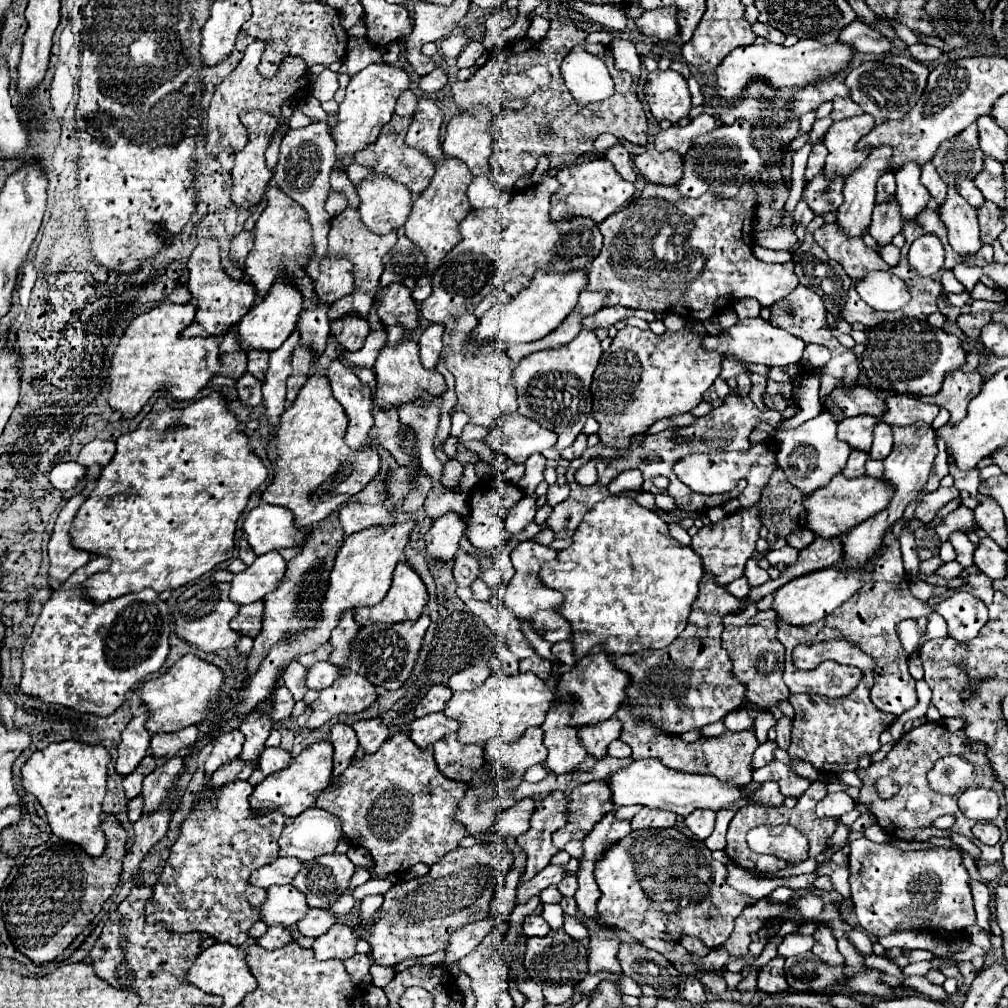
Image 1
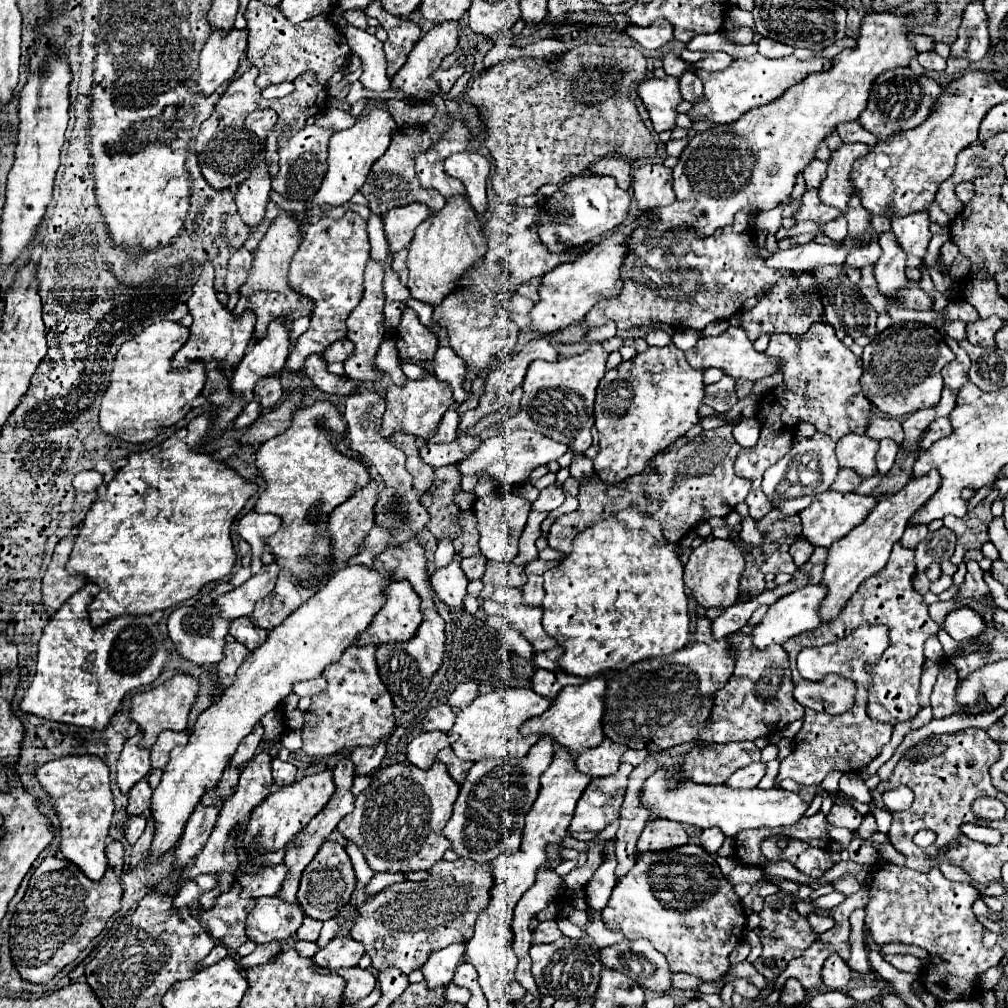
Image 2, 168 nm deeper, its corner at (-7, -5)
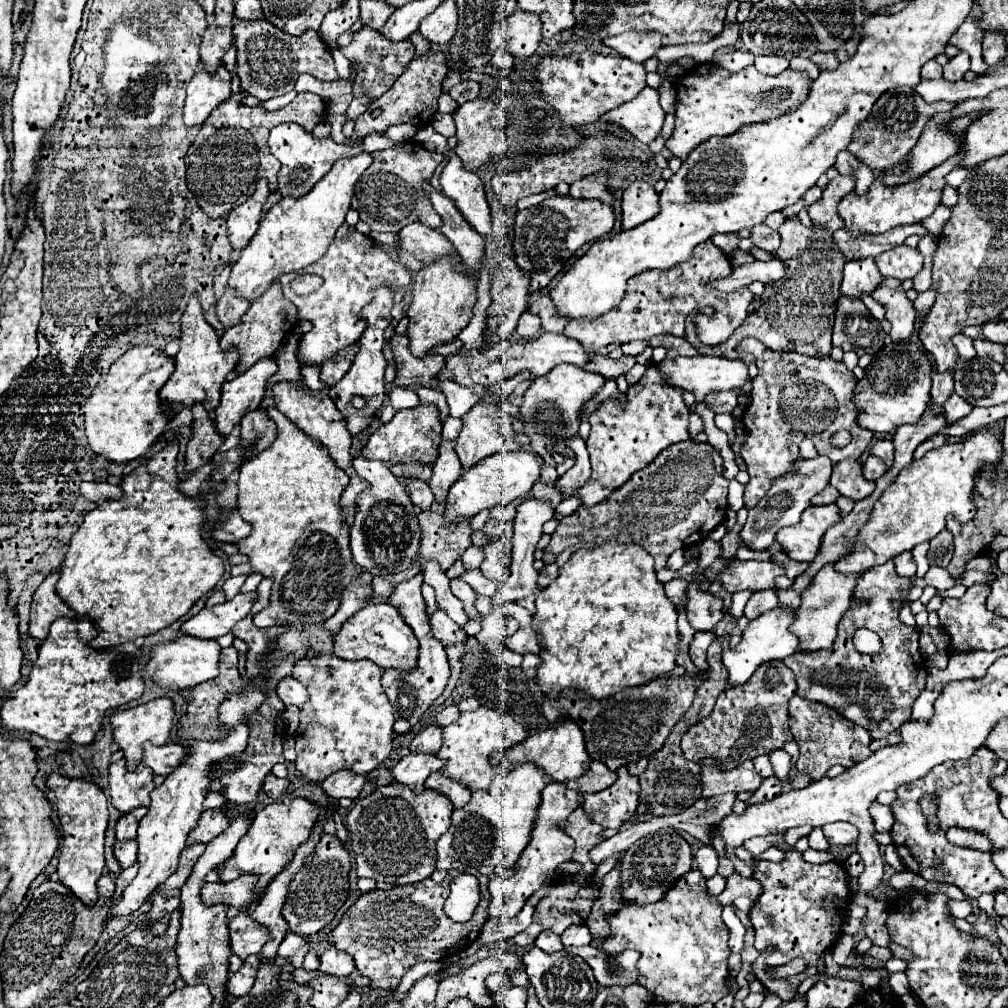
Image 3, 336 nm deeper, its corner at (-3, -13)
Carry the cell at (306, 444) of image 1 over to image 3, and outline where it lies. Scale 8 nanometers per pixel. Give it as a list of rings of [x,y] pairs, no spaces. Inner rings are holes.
[[[274,405],[268,406],[266,410],[269,418],[275,420],[279,434],[267,450],[243,464],[239,470],[237,496],[237,510],[253,528],[251,534],[237,544],[237,548],[249,558],[253,574],[273,580],[269,608],[265,608],[265,614],[255,614],[253,622],[259,628],[291,624],[307,626],[307,622],[325,622],[337,612],[341,604],[341,590],[361,574],[349,550],[349,524],[343,520],[339,510],[339,498],[349,482],[349,476],[335,466],[327,448],[305,436]]]

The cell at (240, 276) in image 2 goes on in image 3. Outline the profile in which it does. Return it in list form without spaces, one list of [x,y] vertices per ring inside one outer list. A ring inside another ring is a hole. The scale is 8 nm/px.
[[[227,288],[223,298],[217,302],[217,318],[221,320],[221,324],[225,328],[231,328],[241,320],[241,316],[247,312],[247,308],[249,308],[249,302],[241,300],[233,290]]]

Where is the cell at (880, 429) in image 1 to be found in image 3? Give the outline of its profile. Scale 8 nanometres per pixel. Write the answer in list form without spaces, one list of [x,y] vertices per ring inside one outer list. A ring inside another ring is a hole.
[[[877,456],[865,458],[865,462],[863,462],[863,478],[877,480],[883,474],[885,474],[885,464],[883,464],[881,458],[877,458]]]

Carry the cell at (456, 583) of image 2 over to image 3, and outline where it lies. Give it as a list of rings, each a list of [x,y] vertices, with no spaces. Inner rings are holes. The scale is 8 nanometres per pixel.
[[[437,610],[431,616],[431,630],[433,630],[435,638],[439,642],[443,642],[443,646],[451,646],[451,644],[457,644],[457,642],[465,642],[467,640],[467,636],[461,630],[461,626],[455,624],[443,610]]]

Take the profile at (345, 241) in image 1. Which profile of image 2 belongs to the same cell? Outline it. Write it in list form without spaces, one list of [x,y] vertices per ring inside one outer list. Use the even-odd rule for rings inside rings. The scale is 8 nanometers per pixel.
[[[369,258],[367,268],[365,268],[365,292],[357,308],[349,314],[347,318],[347,340],[355,344],[355,352],[351,358],[345,360],[345,372],[351,380],[379,380],[383,374],[375,370],[375,354],[377,348],[385,336],[385,326],[383,326],[383,306],[385,306],[385,294],[383,294],[383,278],[385,278],[385,268],[381,262]]]

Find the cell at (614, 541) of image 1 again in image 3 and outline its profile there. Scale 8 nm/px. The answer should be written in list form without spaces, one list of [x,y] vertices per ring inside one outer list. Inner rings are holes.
[[[607,542],[607,544],[601,544],[599,548],[595,550],[577,550],[569,562],[561,568],[559,572],[559,578],[553,580],[545,590],[541,590],[539,594],[535,594],[535,606],[537,606],[537,612],[533,616],[533,630],[539,638],[539,646],[541,646],[541,652],[539,652],[539,658],[543,660],[539,666],[537,666],[537,684],[541,688],[541,692],[549,698],[549,700],[555,700],[559,696],[561,690],[565,688],[573,688],[573,690],[581,690],[585,696],[593,698],[593,700],[603,700],[603,698],[609,698],[613,694],[617,694],[619,690],[623,688],[629,688],[629,686],[643,686],[667,672],[671,672],[675,668],[675,646],[679,642],[679,632],[677,632],[677,608],[671,604],[671,600],[667,598],[665,590],[663,590],[663,584],[657,582],[657,576],[653,572],[653,558],[651,554],[647,554],[639,544],[619,544],[619,542]]]

